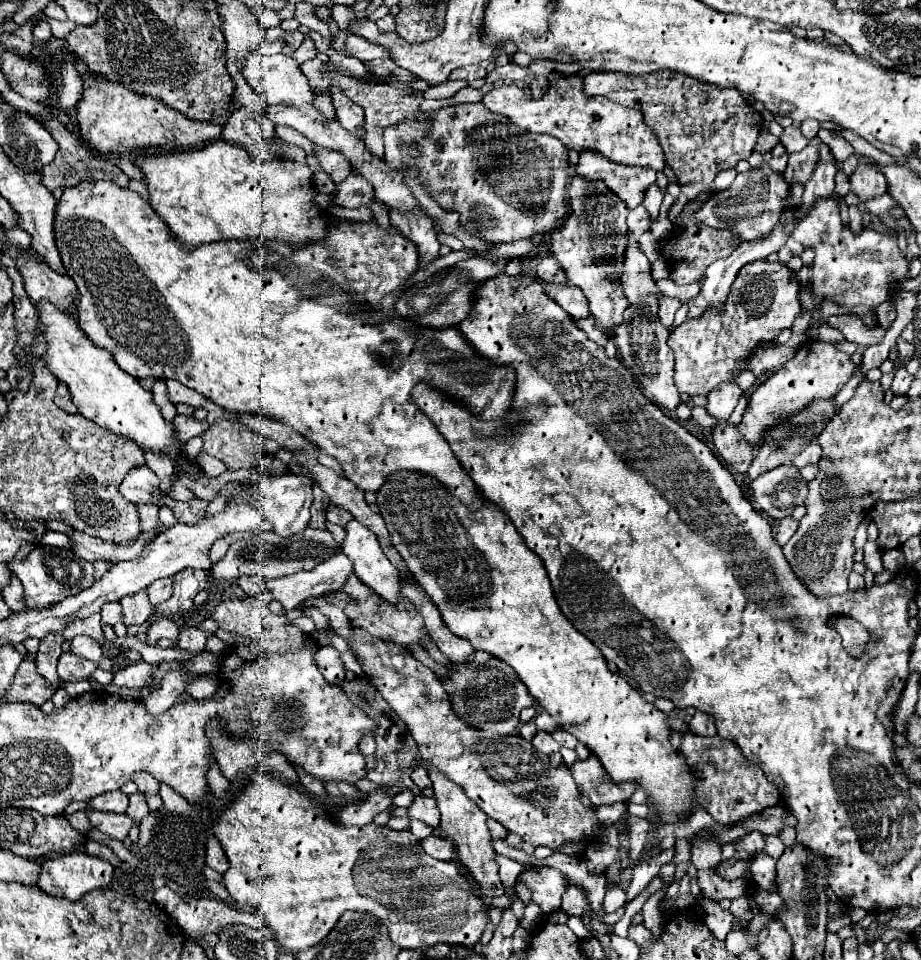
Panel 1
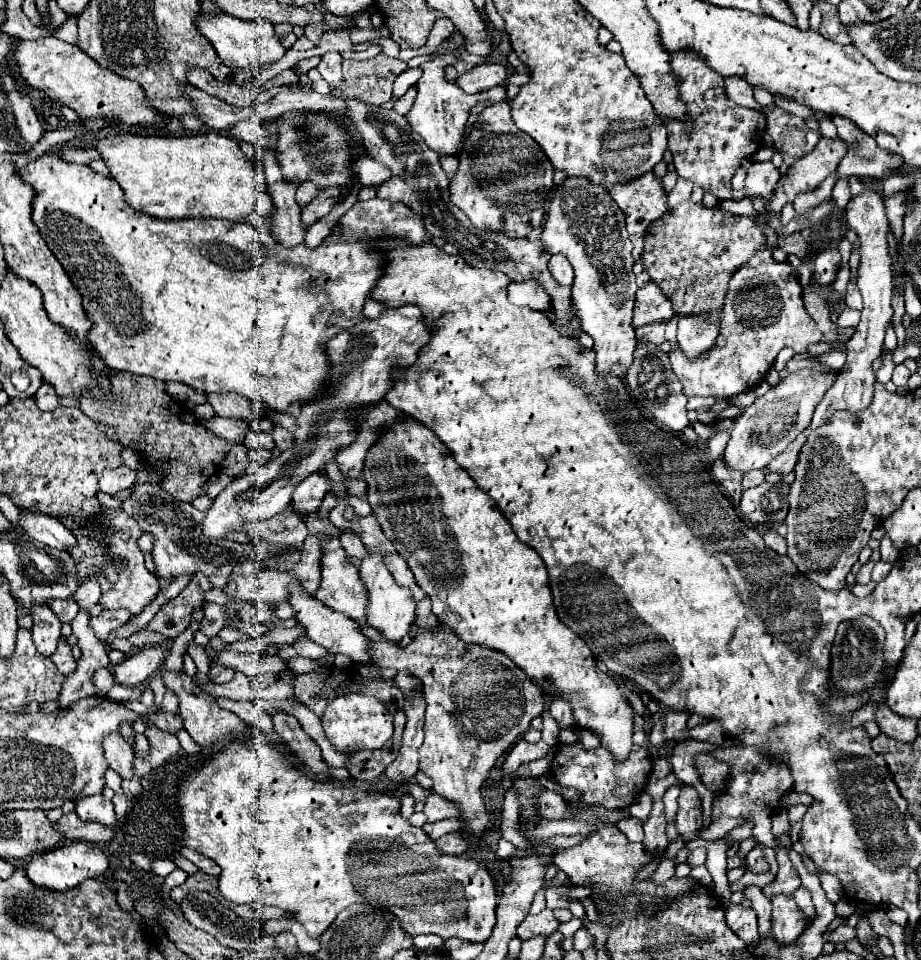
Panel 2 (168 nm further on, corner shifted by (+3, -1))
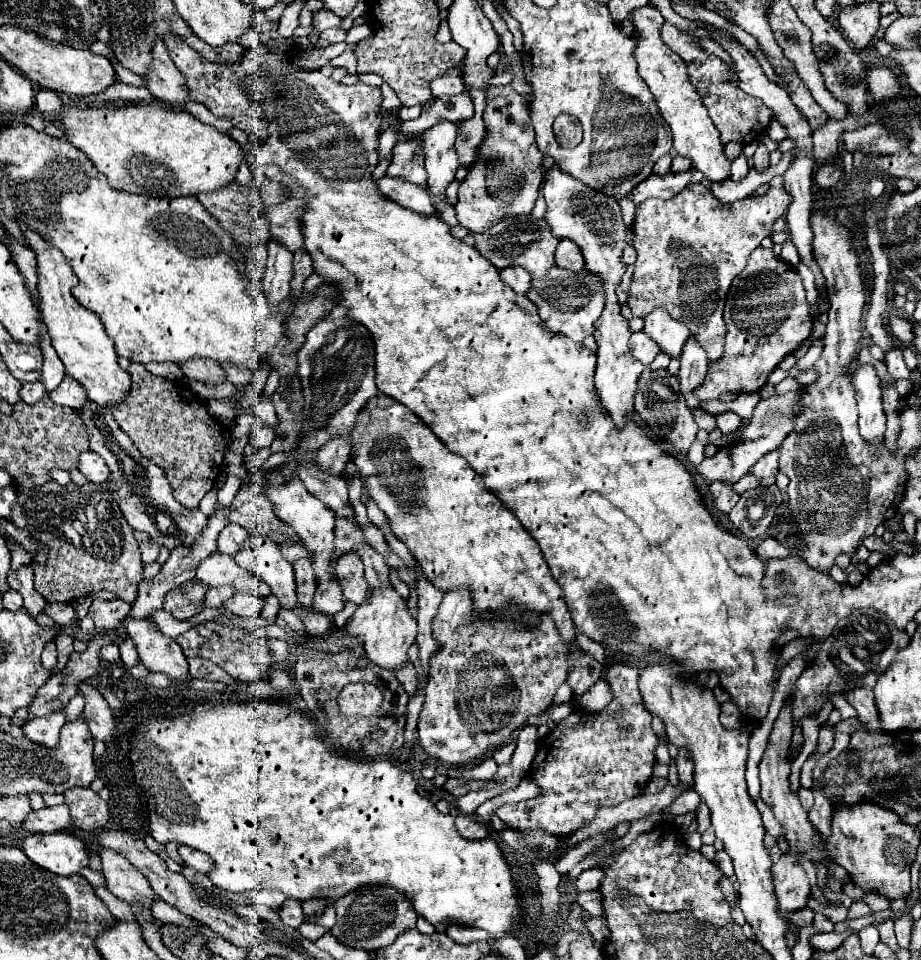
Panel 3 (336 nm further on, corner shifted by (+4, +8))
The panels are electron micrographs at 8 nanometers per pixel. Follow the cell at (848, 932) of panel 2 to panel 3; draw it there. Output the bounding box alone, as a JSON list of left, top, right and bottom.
[790,909,814,927]

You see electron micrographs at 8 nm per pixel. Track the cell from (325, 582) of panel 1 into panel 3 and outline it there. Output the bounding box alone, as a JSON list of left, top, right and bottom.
[196,553,268,597]

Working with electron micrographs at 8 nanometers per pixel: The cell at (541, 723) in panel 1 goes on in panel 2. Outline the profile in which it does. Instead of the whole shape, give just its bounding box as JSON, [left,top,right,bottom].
[549,698,573,724]

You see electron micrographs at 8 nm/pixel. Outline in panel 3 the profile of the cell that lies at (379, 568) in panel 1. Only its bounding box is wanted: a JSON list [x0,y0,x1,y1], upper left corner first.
[348,585,418,669]

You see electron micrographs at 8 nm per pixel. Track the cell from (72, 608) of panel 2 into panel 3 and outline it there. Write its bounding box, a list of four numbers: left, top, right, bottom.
[12,481,144,603]

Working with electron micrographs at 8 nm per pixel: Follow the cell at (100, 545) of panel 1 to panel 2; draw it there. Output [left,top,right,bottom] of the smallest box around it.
[19,510,75,550]

